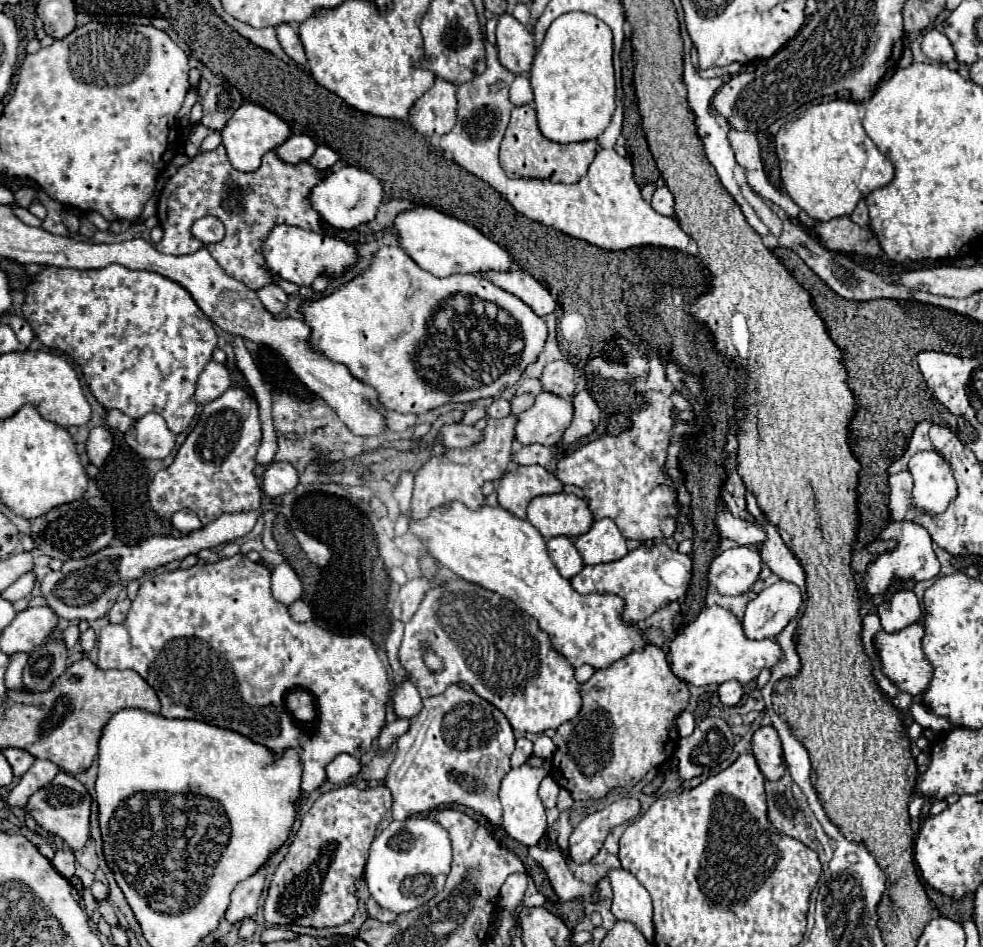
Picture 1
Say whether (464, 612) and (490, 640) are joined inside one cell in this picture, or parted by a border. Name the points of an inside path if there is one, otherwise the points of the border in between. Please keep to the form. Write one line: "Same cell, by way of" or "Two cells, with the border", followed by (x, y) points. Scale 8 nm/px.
Same cell, by way of (478, 627)

